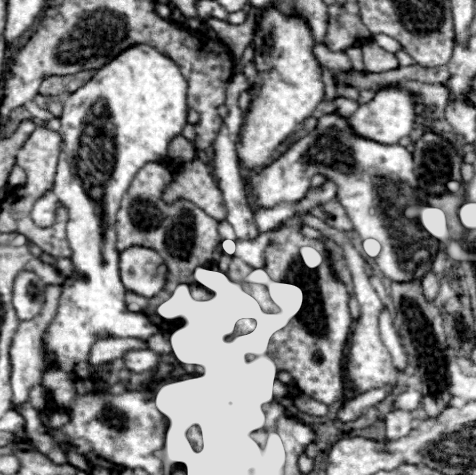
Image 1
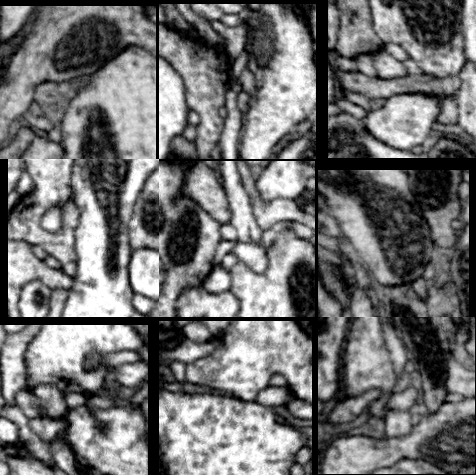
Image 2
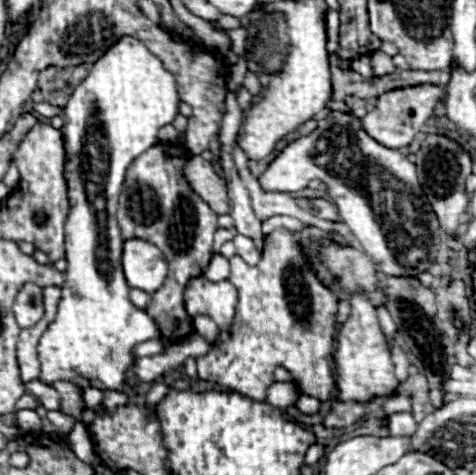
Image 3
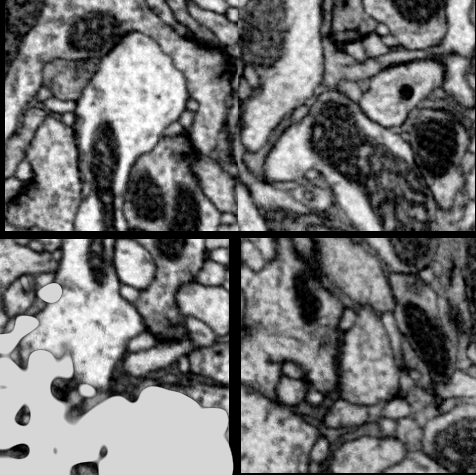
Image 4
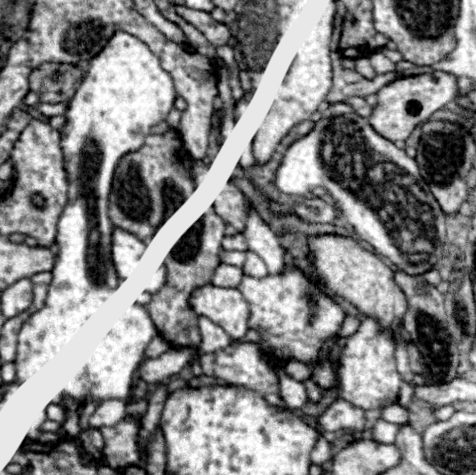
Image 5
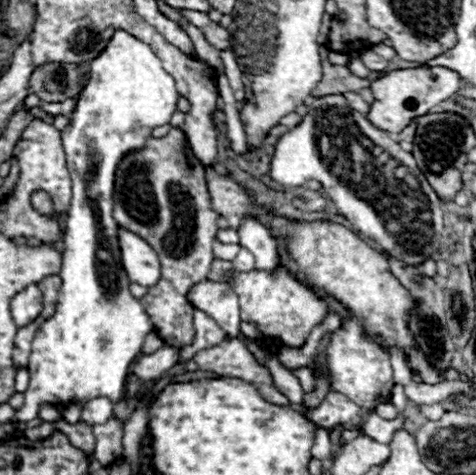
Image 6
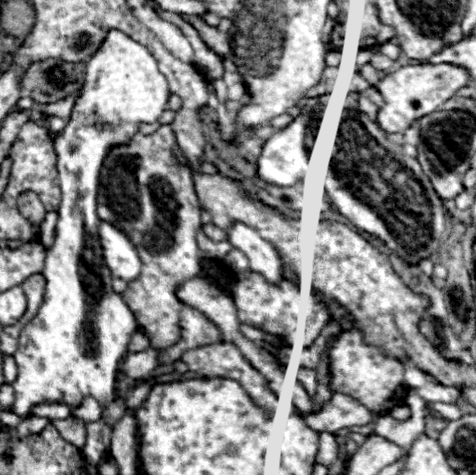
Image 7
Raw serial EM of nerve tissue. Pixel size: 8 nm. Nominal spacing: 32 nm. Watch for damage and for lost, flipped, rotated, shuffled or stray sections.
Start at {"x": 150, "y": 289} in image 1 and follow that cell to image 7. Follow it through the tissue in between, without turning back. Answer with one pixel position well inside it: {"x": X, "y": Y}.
{"x": 123, "y": 260}

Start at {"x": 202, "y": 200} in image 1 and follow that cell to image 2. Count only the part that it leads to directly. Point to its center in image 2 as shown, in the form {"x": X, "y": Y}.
{"x": 201, "y": 184}

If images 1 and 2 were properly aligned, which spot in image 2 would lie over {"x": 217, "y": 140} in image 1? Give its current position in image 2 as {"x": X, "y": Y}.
{"x": 219, "y": 142}

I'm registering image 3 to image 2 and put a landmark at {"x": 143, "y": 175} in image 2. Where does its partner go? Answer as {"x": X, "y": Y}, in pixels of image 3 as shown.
{"x": 126, "y": 166}

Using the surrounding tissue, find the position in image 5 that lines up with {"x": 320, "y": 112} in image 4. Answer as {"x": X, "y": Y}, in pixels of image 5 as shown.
{"x": 327, "y": 128}

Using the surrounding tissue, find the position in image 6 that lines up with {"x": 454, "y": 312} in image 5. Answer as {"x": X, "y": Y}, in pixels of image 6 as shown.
{"x": 453, "y": 308}

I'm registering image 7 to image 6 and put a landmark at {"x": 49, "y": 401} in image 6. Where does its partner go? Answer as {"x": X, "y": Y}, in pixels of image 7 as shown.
{"x": 38, "y": 396}

